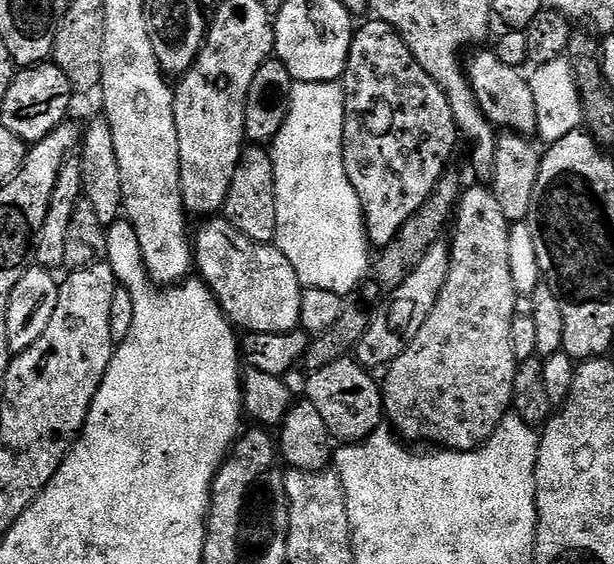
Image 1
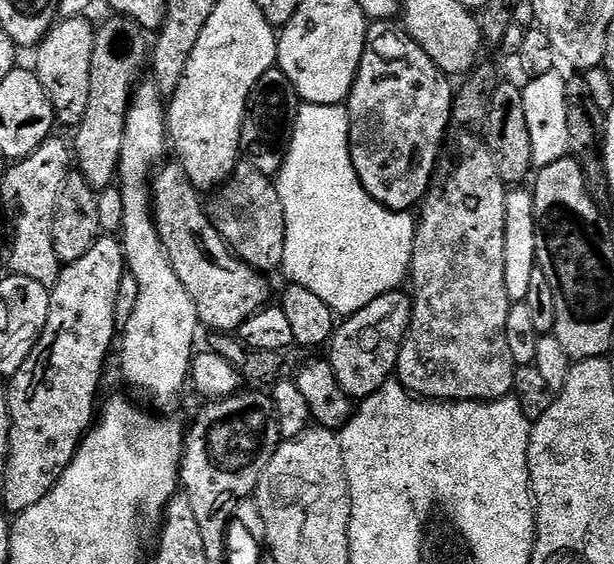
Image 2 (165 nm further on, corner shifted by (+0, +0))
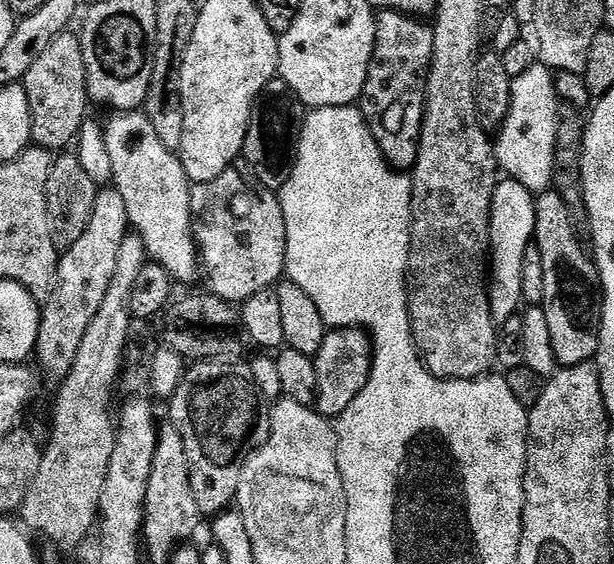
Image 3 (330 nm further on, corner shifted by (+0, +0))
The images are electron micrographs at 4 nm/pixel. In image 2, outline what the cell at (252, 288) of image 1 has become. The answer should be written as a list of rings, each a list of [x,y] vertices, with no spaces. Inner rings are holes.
[[[179,162],[171,163],[165,163],[153,175],[150,185],[152,211],[162,246],[170,258],[170,266],[174,266],[174,274],[186,286],[186,294],[194,298],[201,325],[205,329],[235,333],[246,318],[269,303],[268,284],[264,281],[267,279],[229,249],[218,230],[214,230],[202,200],[200,204],[201,193],[188,181],[184,167]]]

